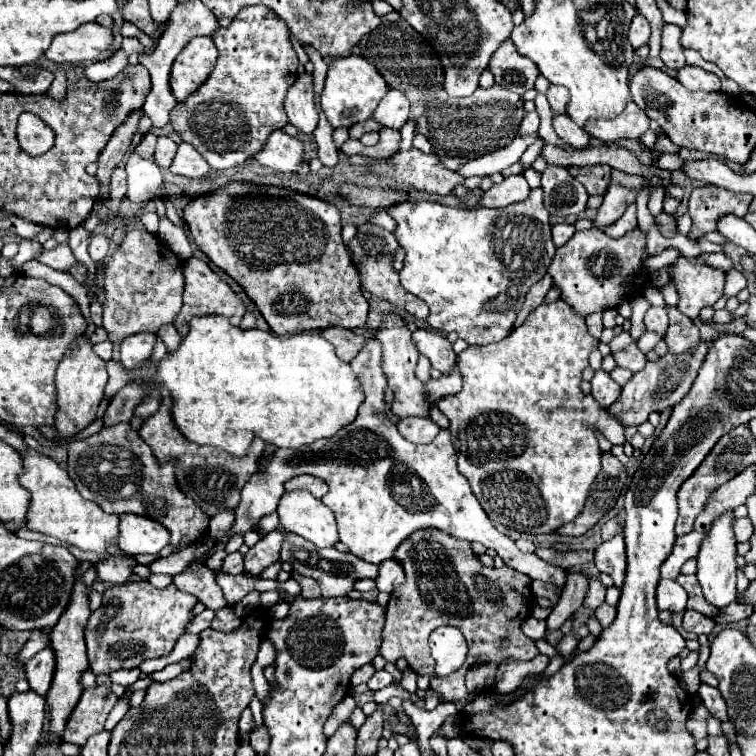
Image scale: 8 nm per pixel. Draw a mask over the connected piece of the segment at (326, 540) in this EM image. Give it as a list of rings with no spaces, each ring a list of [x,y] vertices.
[[[309,490],[285,492],[277,514],[283,530],[299,534],[321,548],[333,546],[339,540],[333,512]]]

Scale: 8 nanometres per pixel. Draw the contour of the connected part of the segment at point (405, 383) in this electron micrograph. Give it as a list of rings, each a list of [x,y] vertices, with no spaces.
[[[387,316],[375,338],[383,346],[383,372],[385,372],[387,380],[391,382],[391,390],[395,394],[395,398],[391,402],[391,412],[399,420],[411,418],[411,416],[429,418],[429,410],[431,410],[431,406],[435,406],[435,402],[429,400],[429,396],[425,392],[425,384],[421,380],[417,380],[417,376],[415,376],[415,366],[417,366],[419,352],[417,352],[413,340],[411,340],[411,330],[407,330],[407,326],[401,318]]]

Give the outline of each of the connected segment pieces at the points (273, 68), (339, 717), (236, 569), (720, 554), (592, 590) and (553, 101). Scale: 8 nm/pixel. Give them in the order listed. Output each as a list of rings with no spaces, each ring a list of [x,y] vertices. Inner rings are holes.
[[[267,6],[243,8],[229,28],[219,28],[211,38],[219,52],[217,64],[209,78],[193,94],[189,94],[187,100],[175,104],[171,110],[171,126],[183,142],[193,144],[213,170],[225,170],[253,158],[253,152],[259,152],[261,144],[265,144],[265,136],[287,124],[283,100],[291,84],[297,80],[299,62],[291,44],[289,26]]]
[[[345,696],[345,698],[333,708],[331,716],[329,716],[327,722],[325,722],[325,736],[327,736],[327,738],[335,732],[335,728],[339,728],[339,724],[343,724],[345,720],[349,720],[351,712],[355,710],[355,706],[357,706],[355,700],[353,700],[351,696]]]
[[[239,552],[227,554],[221,568],[215,570],[215,576],[221,574],[221,572],[225,572],[225,574],[241,574],[243,572],[243,556]]]
[[[727,510],[721,516],[717,516],[711,524],[711,528],[705,532],[705,538],[701,542],[701,550],[697,554],[697,580],[703,588],[705,598],[723,608],[727,604],[731,604],[737,598],[737,588],[735,588],[735,572],[737,572],[737,540],[735,540],[735,532],[733,532],[733,512]]]
[[[593,578],[593,580],[589,582],[589,592],[587,592],[587,598],[585,598],[583,606],[595,610],[597,606],[601,606],[601,604],[605,602],[605,594],[607,594],[607,586],[603,586],[601,580]]]
[[[551,84],[545,96],[547,96],[553,112],[565,112],[565,104],[569,102],[569,92],[565,86],[553,86]]]

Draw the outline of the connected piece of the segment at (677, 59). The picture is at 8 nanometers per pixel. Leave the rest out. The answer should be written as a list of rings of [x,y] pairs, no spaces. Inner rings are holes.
[[[665,24],[663,26],[663,36],[661,36],[661,60],[665,62],[667,68],[679,70],[683,68],[685,62],[685,54],[683,54],[683,46],[681,46],[681,28],[675,24]]]

